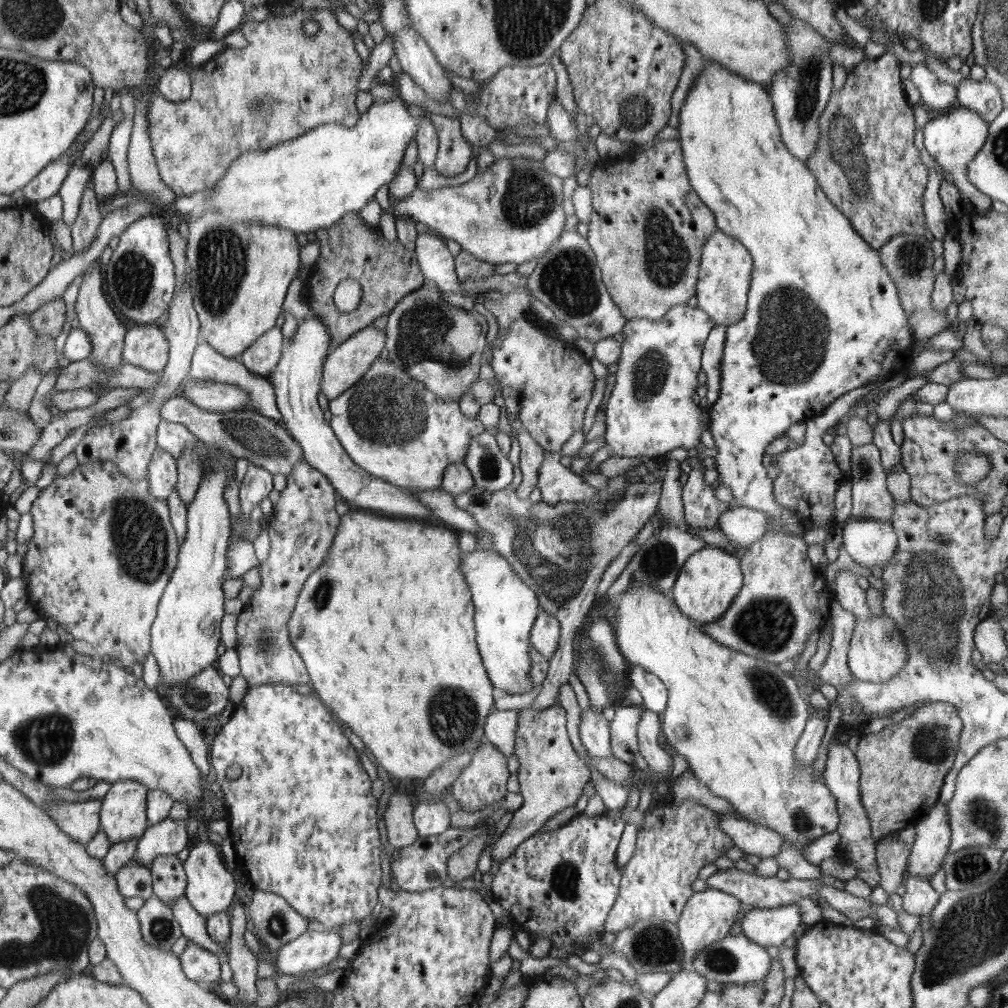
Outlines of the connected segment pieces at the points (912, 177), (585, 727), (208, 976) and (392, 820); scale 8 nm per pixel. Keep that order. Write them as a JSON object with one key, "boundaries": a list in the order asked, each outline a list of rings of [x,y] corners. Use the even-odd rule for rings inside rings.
{"boundaries":[[[[887,52],[873,60],[863,58],[849,74],[841,92],[831,92],[829,104],[819,118],[819,144],[815,154],[805,162],[805,168],[817,180],[823,196],[835,210],[843,212],[853,232],[863,238],[873,250],[879,250],[891,236],[915,236],[923,238],[923,192],[927,188],[927,168],[919,160],[919,152],[913,146],[913,110],[901,90],[899,66],[893,52]]],[[[581,710],[579,714],[579,738],[585,750],[591,756],[597,758],[609,758],[613,756],[611,752],[611,736],[609,736],[609,722],[603,718],[601,712],[591,712],[591,710]]],[[[193,940],[187,942],[187,946],[179,958],[181,958],[181,968],[189,980],[193,980],[197,984],[205,984],[205,986],[209,986],[211,982],[219,982],[217,956],[205,948],[197,946]]],[[[403,794],[389,798],[383,820],[385,820],[385,830],[387,830],[387,842],[395,850],[405,848],[419,838],[417,828],[413,824],[413,806],[415,802],[411,802]]]]}

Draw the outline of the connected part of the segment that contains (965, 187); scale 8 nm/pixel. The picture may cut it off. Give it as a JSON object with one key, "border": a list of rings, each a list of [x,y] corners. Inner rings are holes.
{"border":[[[957,106],[957,108],[947,110],[947,114],[941,114],[933,120],[929,120],[921,132],[923,134],[923,146],[925,146],[927,154],[945,172],[945,178],[949,178],[953,182],[953,186],[957,188],[957,192],[963,200],[963,206],[973,208],[977,214],[991,212],[991,200],[983,192],[973,188],[973,184],[967,180],[965,172],[967,172],[967,162],[971,162],[975,158],[975,154],[981,152],[981,148],[987,140],[987,132],[989,132],[987,126],[989,124],[977,112],[963,108],[963,106]]]}

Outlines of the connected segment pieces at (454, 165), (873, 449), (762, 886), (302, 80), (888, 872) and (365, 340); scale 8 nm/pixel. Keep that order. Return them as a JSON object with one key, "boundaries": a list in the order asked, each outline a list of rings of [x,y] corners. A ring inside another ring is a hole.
{"boundaries":[[[[429,114],[427,118],[433,122],[439,136],[439,150],[435,154],[433,170],[443,178],[455,178],[463,174],[467,162],[471,160],[471,150],[461,132],[459,118],[447,118],[437,114]]],[[[865,444],[865,446],[851,448],[851,476],[847,480],[851,482],[851,500],[853,500],[851,516],[853,518],[871,518],[871,520],[879,520],[879,522],[885,522],[891,526],[895,500],[887,492],[887,474],[883,470],[881,452],[877,446]]],[[[717,870],[711,878],[705,880],[707,886],[711,890],[721,890],[721,892],[727,892],[735,898],[739,898],[743,904],[751,904],[755,908],[779,908],[779,906],[791,906],[795,902],[799,902],[801,898],[817,898],[819,894],[819,880],[777,880],[775,876],[771,878],[763,878],[763,876],[757,876],[757,874],[751,874],[751,872],[741,872],[741,870]]],[[[295,10],[289,16],[267,18],[265,22],[245,22],[237,30],[247,40],[247,46],[245,48],[225,48],[223,52],[219,52],[217,56],[213,56],[205,64],[201,64],[201,68],[197,68],[191,74],[191,98],[187,98],[185,102],[169,102],[159,92],[153,92],[153,96],[149,100],[149,106],[147,106],[147,134],[149,134],[149,140],[151,140],[153,160],[155,160],[159,178],[163,180],[163,184],[169,190],[173,190],[173,194],[177,198],[189,198],[189,196],[193,196],[197,192],[203,192],[203,190],[213,188],[217,184],[217,180],[221,180],[225,176],[225,172],[229,172],[229,164],[233,164],[237,160],[237,154],[241,154],[245,150],[265,150],[265,148],[273,148],[277,144],[285,144],[287,140],[295,140],[297,136],[303,136],[305,132],[311,132],[313,128],[319,128],[319,126],[325,126],[325,124],[353,128],[359,122],[357,118],[361,118],[357,110],[353,114],[353,96],[357,94],[357,82],[359,82],[359,76],[363,72],[363,66],[361,66],[361,60],[359,60],[359,56],[357,56],[357,52],[353,48],[353,42],[351,42],[349,32],[343,26],[339,26],[337,16],[331,10]],[[307,20],[317,20],[319,32],[315,36],[305,36],[303,34],[301,28],[303,28],[303,24]]],[[[883,838],[875,844],[879,886],[887,892],[887,896],[895,894],[895,888],[903,882],[909,854],[911,850],[907,850],[905,844],[899,840],[893,842],[891,838]]],[[[373,326],[363,328],[343,344],[339,344],[325,360],[325,378],[321,380],[321,394],[331,402],[337,400],[343,392],[347,392],[353,384],[361,380],[361,376],[373,366],[373,362],[379,358],[379,352],[387,344],[387,332],[385,330],[375,330]]]]}

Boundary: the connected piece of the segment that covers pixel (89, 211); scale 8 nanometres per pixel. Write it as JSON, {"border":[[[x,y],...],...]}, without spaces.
{"border":[[[89,178],[79,202],[79,214],[75,216],[75,222],[71,224],[71,242],[73,242],[75,254],[89,250],[89,246],[95,242],[95,232],[101,220],[103,216],[99,214],[99,202],[95,200],[93,178]]]}

